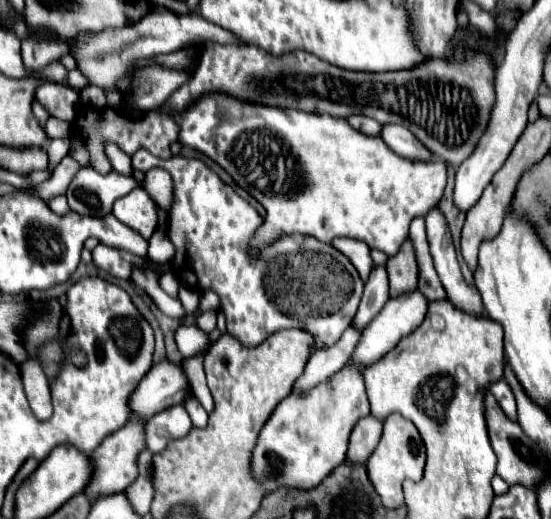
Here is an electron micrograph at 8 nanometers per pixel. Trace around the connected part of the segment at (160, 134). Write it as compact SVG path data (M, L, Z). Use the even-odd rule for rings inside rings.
M86 105L86 107L80 109L76 127L78 127L80 135L84 137L86 149L90 151L92 167L96 171L100 171L102 175L112 171L110 161L104 155L104 143L106 141L116 143L126 155L134 155L138 149L146 149L146 151L150 151L152 155L156 155L160 159L168 159L172 155L170 153L170 143L174 143L178 139L178 135L176 135L178 133L178 125L174 123L174 119L170 115L158 115L158 111L152 111L152 113L148 111L140 121L130 121L130 119L126 119L124 115L120 115L120 113L112 111L112 109L98 111L98 109Z

